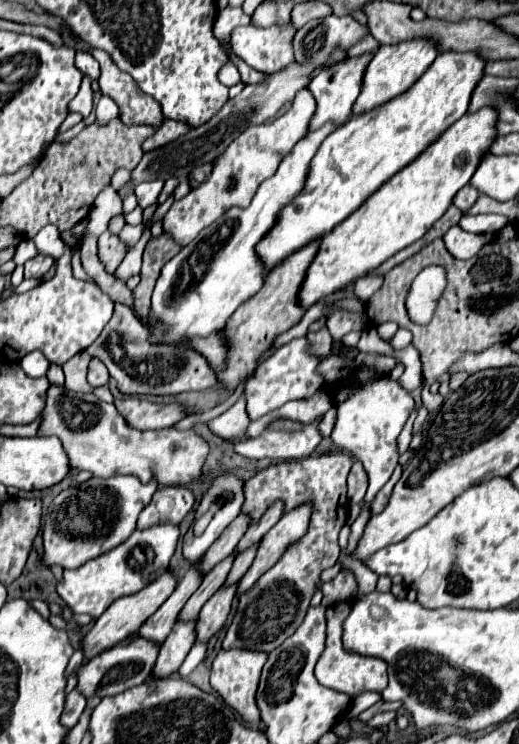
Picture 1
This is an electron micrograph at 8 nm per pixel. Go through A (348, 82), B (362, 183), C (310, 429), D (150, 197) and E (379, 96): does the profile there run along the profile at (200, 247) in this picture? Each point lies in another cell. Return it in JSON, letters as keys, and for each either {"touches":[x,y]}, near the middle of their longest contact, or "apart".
{"A":{"touches":[322,124]},"B":{"touches":[291,201]},"C":"apart","D":"apart","E":"apart"}

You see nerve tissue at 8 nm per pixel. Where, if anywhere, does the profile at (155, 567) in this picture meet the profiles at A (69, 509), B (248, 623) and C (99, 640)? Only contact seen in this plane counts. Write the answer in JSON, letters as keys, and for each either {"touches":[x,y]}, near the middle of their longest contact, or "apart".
{"A":{"touches":[101,553]},"B":"apart","C":{"touches":[131,593]}}

